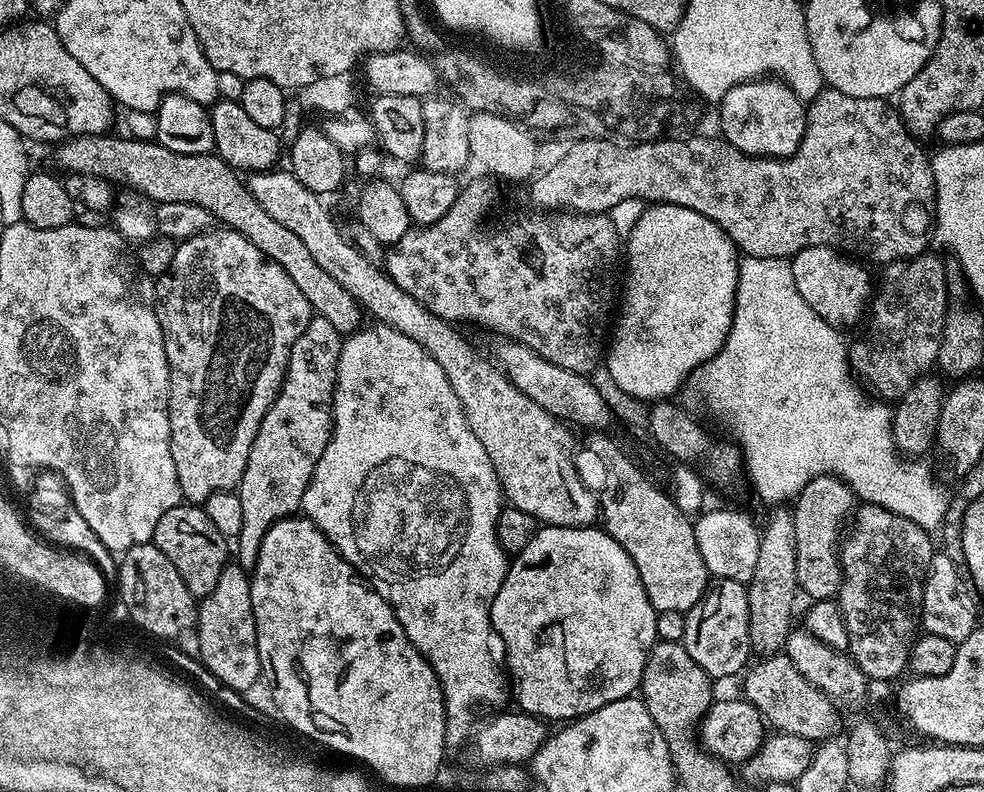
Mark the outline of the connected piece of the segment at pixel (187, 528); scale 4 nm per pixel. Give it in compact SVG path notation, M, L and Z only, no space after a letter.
M181 502L174 510L166 510L158 526L154 526L151 543L155 544L170 562L174 562L174 570L182 574L182 582L186 582L186 590L197 598L203 598L218 586L218 578L222 578L222 570L230 562L230 544L218 530L214 530L214 522L206 518L203 507Z

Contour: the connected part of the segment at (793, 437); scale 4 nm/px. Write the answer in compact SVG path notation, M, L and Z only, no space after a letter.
M744 256L740 261L740 273L738 274L738 286L736 287L736 309L734 318L730 326L730 334L724 349L713 358L707 360L702 366L698 366L686 381L686 392L692 396L697 396L710 411L716 416L721 416L726 423L732 427L734 435L740 439L740 444L744 447L744 458L742 454L742 464L748 470L748 476L752 479L752 488L756 491L756 496L767 506L784 506L795 501L796 496L814 478L819 476L833 475L839 476L849 488L852 489L853 497L857 501L865 504L877 504L918 526L935 530L944 520L944 515L948 512L948 500L944 497L944 488L936 481L936 476L932 473L932 468L920 458L905 462L896 451L896 443L892 437L892 414L893 409L887 403L876 398L869 398L865 389L858 383L854 375L854 369L848 363L849 341L844 340L845 333L836 328L830 322L822 319L815 310L798 294L798 286L794 286L794 274L791 263L787 259L775 260L774 258L754 258Z

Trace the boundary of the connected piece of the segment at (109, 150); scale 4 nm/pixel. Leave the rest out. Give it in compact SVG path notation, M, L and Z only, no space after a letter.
M112 134L72 136L68 140L59 141L55 148L56 164L65 168L65 173L101 176L103 180L117 185L125 184L136 191L133 193L156 204L190 202L194 206L202 206L223 227L242 234L254 242L262 254L278 262L278 266L282 266L282 270L294 278L294 286L306 294L306 302L310 302L313 313L326 318L326 322L330 322L330 326L334 326L341 337L351 336L365 323L366 313L352 297L350 290L345 290L335 278L326 274L326 270L322 270L322 266L318 266L318 262L314 262L314 257L310 255L310 250L306 250L298 234L286 230L282 222L274 222L274 218L270 218L270 214L258 206L247 183L236 177L239 176L237 169L231 168L220 156L174 154L174 150L166 150L166 146L155 142L147 144L144 140L115 140Z

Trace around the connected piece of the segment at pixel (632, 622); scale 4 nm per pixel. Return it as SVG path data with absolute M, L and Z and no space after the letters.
M537 527L526 550L511 557L506 578L499 581L497 588L500 589L493 600L491 597L487 614L491 631L495 635L497 632L504 643L503 663L514 681L514 700L520 703L519 711L539 716L545 722L571 722L639 689L648 651L658 639L658 614L650 598L646 598L646 586L638 578L630 554L603 527Z

